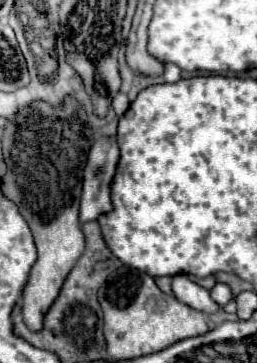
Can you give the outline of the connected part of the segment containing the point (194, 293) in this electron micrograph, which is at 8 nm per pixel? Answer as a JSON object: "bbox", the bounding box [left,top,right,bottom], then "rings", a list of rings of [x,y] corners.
{"bbox":[173,274,219,314],"rings":[[[179,274],[173,278],[173,294],[179,298],[179,302],[203,312],[203,314],[215,314],[219,310],[219,304],[211,300],[209,292],[201,288],[199,284],[191,282],[185,274]]]}

